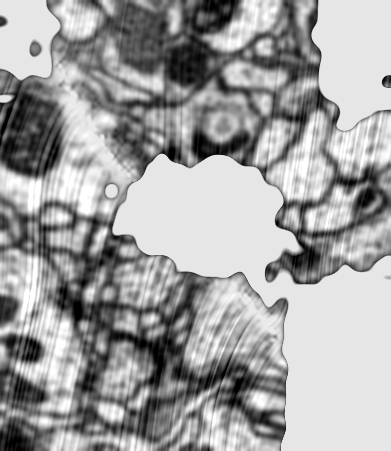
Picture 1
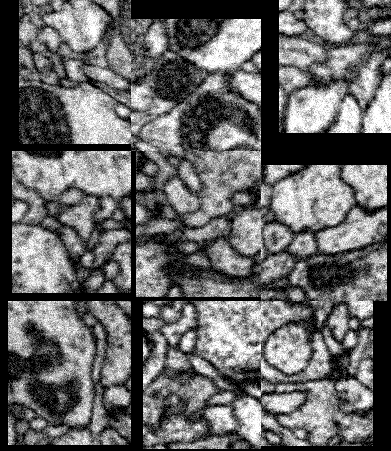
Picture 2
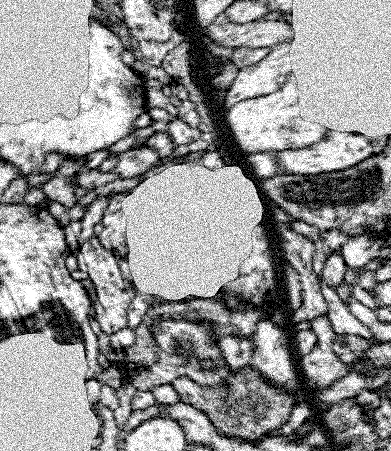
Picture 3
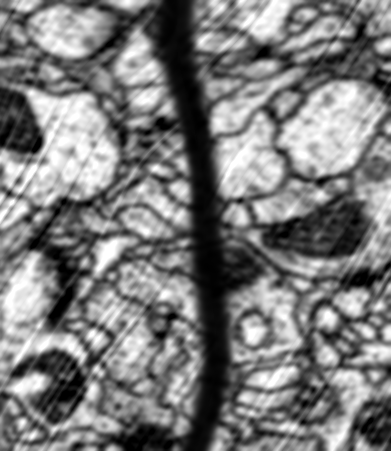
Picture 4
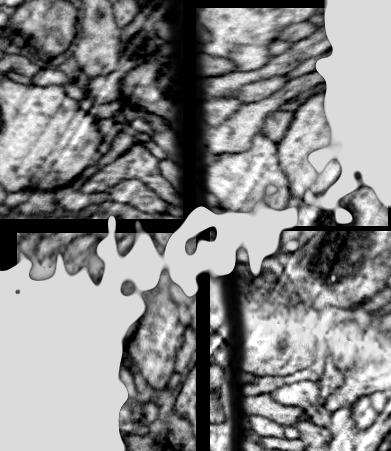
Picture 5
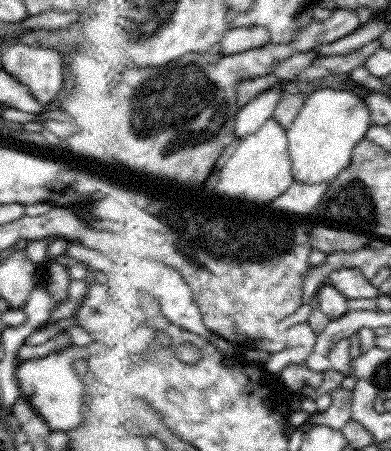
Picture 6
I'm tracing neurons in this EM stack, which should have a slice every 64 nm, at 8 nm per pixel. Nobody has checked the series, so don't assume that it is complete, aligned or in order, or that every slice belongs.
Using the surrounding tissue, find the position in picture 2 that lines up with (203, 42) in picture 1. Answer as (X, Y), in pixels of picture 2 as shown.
(192, 56)

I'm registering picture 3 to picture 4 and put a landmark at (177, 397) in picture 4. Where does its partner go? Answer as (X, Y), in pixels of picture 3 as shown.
(157, 344)

